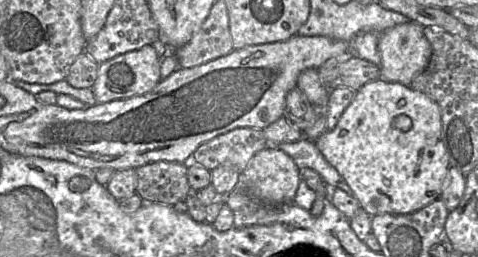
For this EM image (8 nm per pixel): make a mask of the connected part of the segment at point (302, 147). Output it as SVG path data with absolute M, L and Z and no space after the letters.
M305 137L289 143L282 143L278 149L288 154L297 167L310 168L317 172L323 179L324 184L330 189L341 189L350 196L354 196L353 191L338 173L338 171L325 159L314 141Z

